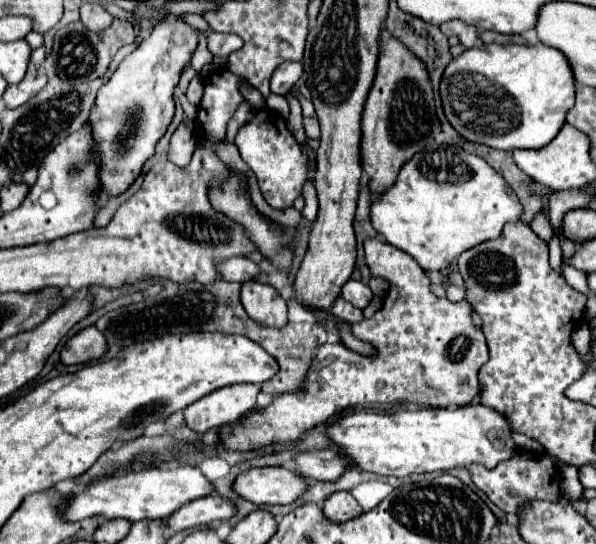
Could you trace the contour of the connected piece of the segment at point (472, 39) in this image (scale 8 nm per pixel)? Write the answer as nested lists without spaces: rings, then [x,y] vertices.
[[[459,20],[443,24],[441,30],[447,36],[457,36],[459,44],[465,48],[473,48],[479,42],[479,30],[475,26],[467,26],[465,22],[459,22]]]

